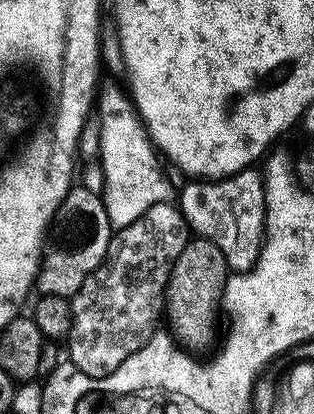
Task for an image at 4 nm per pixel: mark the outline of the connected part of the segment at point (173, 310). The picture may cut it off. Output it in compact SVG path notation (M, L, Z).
M195 236L180 245L179 254L170 263L167 275L165 318L166 321L167 318L171 321L170 333L183 350L187 352L207 350L214 344L215 325L219 322L219 308L221 310L221 303L224 301L224 290L227 287L228 277L227 261L221 252L221 248L217 248L217 244L213 244L207 238Z

